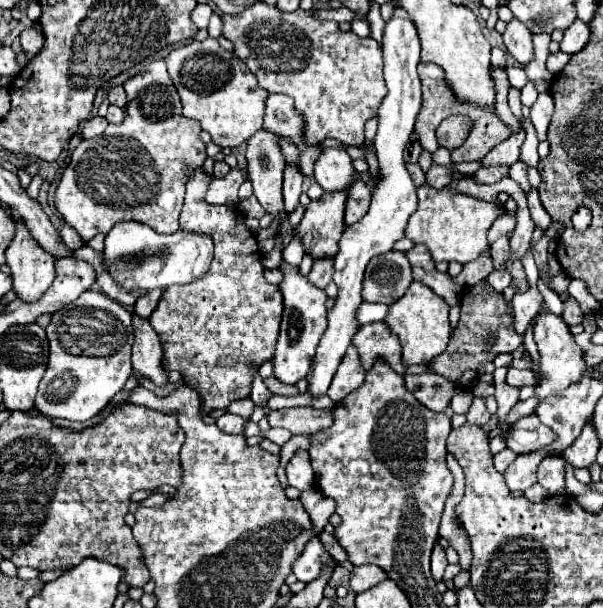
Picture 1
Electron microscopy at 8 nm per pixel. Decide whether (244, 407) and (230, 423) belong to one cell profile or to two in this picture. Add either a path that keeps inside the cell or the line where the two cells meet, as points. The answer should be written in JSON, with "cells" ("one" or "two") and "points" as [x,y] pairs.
{"cells":"two","points":[[228,411],[230,413],[236,414],[237,416],[242,416],[243,418],[249,419]]}

